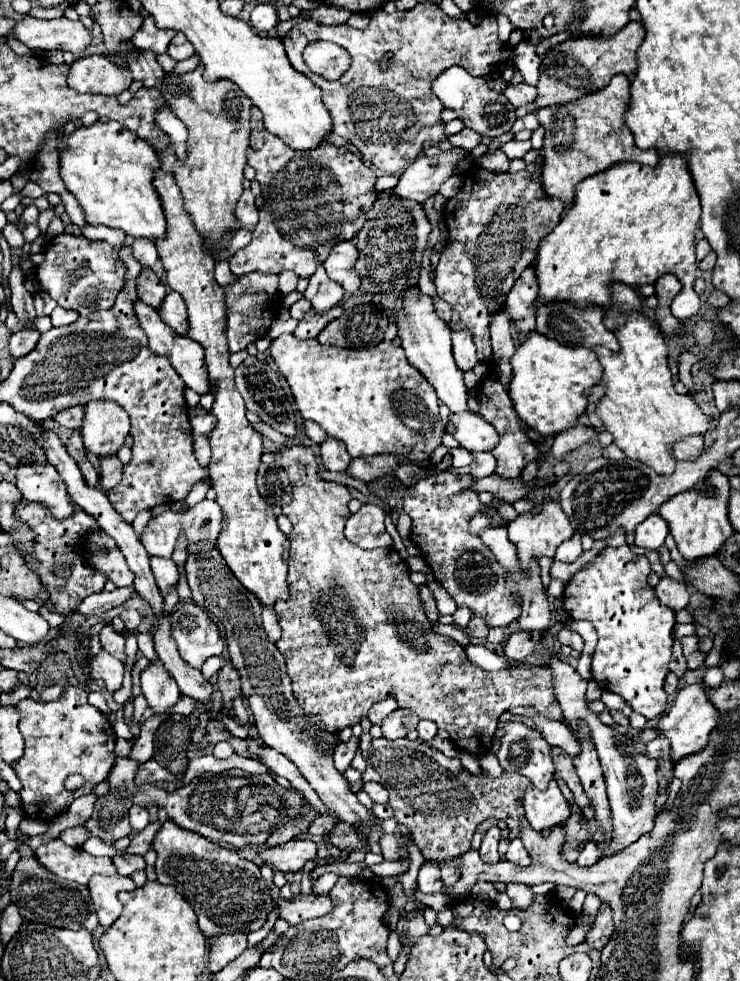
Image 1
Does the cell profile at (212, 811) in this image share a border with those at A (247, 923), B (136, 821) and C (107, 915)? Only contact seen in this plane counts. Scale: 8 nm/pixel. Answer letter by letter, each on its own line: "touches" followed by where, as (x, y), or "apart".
A: touches (203, 836)
B: touches (140, 804)
C: apart

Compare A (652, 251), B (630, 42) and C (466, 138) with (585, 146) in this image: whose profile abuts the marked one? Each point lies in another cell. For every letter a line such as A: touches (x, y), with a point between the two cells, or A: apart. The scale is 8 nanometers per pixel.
A: touches (606, 168)
B: touches (589, 92)
C: apart

